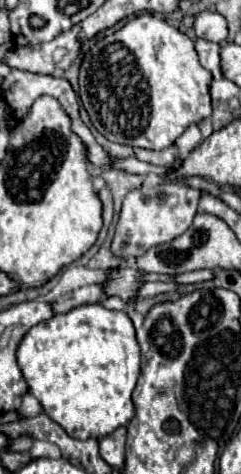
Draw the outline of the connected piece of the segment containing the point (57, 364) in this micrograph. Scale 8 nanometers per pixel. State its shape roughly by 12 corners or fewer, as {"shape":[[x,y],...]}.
{"shape":[[95,303],[25,333],[29,393],[73,439],[135,415],[141,349]]}

